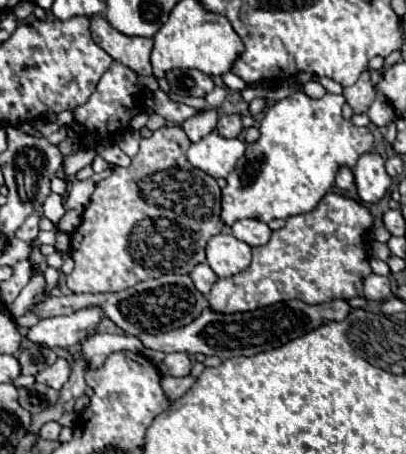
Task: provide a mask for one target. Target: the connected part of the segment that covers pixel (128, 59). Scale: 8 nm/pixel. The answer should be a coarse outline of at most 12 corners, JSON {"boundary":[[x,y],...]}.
{"boundary":[[90,19],[92,39],[136,75],[152,75],[154,41]]}

